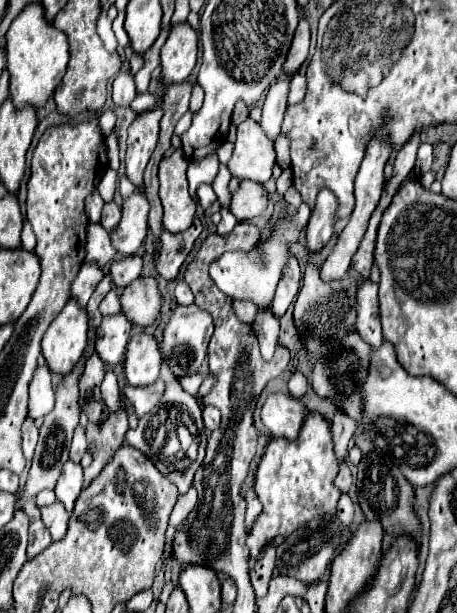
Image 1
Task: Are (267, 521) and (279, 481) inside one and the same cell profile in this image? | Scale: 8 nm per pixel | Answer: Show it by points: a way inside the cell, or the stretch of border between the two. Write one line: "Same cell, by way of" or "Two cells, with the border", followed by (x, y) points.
Same cell, by way of (276, 503)

